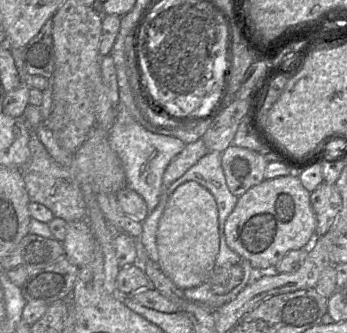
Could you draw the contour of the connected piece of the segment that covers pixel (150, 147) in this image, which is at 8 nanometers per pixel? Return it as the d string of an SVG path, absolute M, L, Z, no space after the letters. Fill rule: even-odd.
M117 112L114 126L108 133L109 144L122 162L126 188L136 191L146 202L148 212L158 205L162 193L162 177L170 161L178 155L186 144L178 138L154 134L137 122L122 123Z

